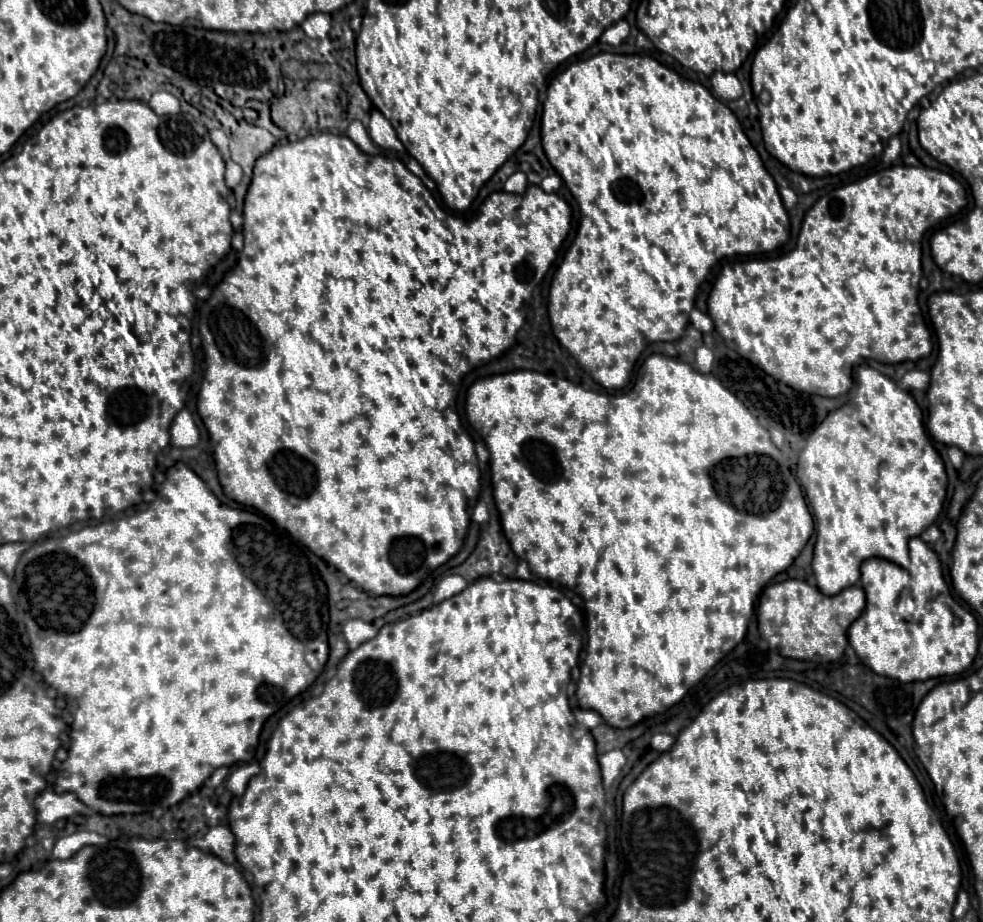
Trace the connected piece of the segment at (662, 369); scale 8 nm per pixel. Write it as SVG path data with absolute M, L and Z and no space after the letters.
M648 356L638 370L634 386L618 395L585 390L566 378L532 370L488 376L468 388L466 416L472 428L488 444L494 500L498 512L502 510L502 530L514 554L528 562L534 576L558 584L572 602L580 602L588 620L588 656L580 668L576 696L580 708L596 710L610 726L634 726L642 718L664 712L680 702L682 696L700 682L718 660L744 640L754 600L760 590L794 562L812 536L814 520L806 506L802 488L792 476L782 452L770 442L768 430L760 426L748 408L728 388L724 388L718 378L712 374L700 374L690 364L670 356Z

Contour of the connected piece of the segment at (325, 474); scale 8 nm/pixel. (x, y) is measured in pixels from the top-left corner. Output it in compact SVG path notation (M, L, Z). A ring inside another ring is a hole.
M318 130L318 132L310 132L308 136L286 142L286 144L274 144L254 164L252 182L250 182L246 198L244 198L244 224L242 224L244 248L238 256L238 264L222 278L222 282L214 288L212 296L208 300L204 300L204 304L200 306L198 332L200 332L200 338L202 338L202 348L206 352L204 354L206 356L206 374L204 374L202 388L198 392L198 414L200 414L204 426L208 428L208 434L210 434L210 442L212 442L212 448L214 448L214 460L216 460L216 472L218 472L218 480L220 480L220 486L222 486L224 494L228 498L236 500L238 504L252 506L252 508L260 510L262 514L266 514L268 518L272 518L278 526L288 530L294 540L302 542L316 556L324 558L328 564L332 564L336 570L340 570L348 580L356 582L368 594L374 594L374 596L384 596L384 594L402 596L402 594L412 592L420 582L424 582L430 576L428 572L434 572L440 564L450 560L460 550L466 528L470 524L474 504L476 504L478 494L480 494L480 470L478 470L478 460L476 460L475 443L469 434L466 434L456 408L454 408L456 392L458 392L458 386L460 386L458 380L464 374L468 374L472 368L476 368L476 366L480 366L480 364L484 364L492 358L498 358L500 354L504 354L514 344L516 332L526 322L526 302L531 301L534 288L542 282L544 274L556 261L558 248L562 246L568 230L570 230L570 206L558 194L548 194L540 186L528 186L524 194L492 192L482 203L476 218L472 218L468 222L468 228L466 228L466 214L444 212L438 206L438 202L434 200L434 196L428 192L428 188L422 184L422 180L418 176L414 176L400 160L392 160L392 158L384 158L384 156L372 156L372 154L366 154L366 152L362 154L362 150L344 134Z

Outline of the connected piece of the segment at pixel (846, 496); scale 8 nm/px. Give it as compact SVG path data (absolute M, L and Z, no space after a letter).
M860 364L856 368L856 388L854 388L854 396L850 398L850 402L836 408L836 410L832 410L814 428L814 432L808 436L806 446L798 454L798 480L802 482L804 490L806 490L812 514L816 518L816 544L814 544L814 556L812 556L812 570L814 570L814 576L818 580L818 588L826 596L834 596L834 594L842 592L844 588L854 586L860 580L860 564L866 558L880 556L880 558L886 558L886 560L890 560L890 562L894 562L898 566L908 566L908 562L910 562L908 560L908 540L922 534L930 524L936 522L936 518L938 518L938 514L942 510L942 502L944 502L944 496L946 496L946 482L948 482L946 472L942 472L942 458L934 450L934 446L932 446L932 442L930 442L930 438L928 438L928 434L924 430L922 412L920 412L918 404L914 402L914 398L908 396L908 392L904 392L888 376L880 374L878 370L874 370L874 368L866 366L866 364Z

